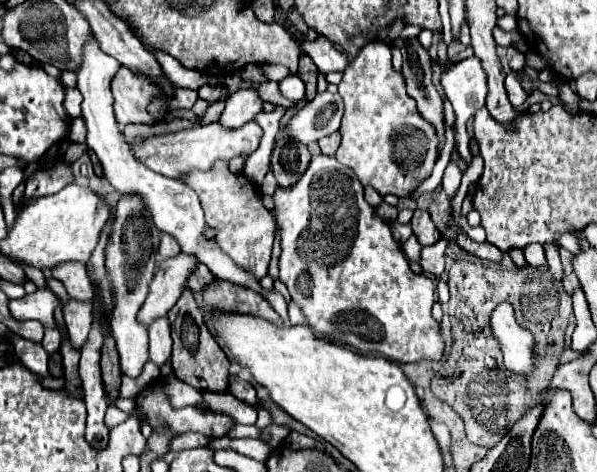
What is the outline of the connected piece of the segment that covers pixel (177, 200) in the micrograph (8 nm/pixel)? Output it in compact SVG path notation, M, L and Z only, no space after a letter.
M90 37L90 41L86 43L86 51L82 57L82 67L78 71L78 83L76 87L80 89L84 101L82 101L82 119L86 123L86 145L98 155L102 167L104 167L104 175L106 179L112 183L112 187L120 193L120 195L140 195L144 209L150 213L154 225L158 227L158 231L172 235L180 247L182 253L186 255L196 255L196 259L200 263L204 263L212 275L216 279L222 281L230 281L242 287L248 287L252 291L258 291L266 297L266 301L270 301L270 305L274 307L274 311L282 317L282 321L288 321L288 303L286 299L276 291L266 291L260 285L260 279L256 279L248 269L232 263L232 259L218 247L216 239L208 239L204 237L206 231L206 221L202 215L202 207L198 203L198 195L194 195L194 191L190 191L190 187L186 187L182 181L178 179L168 179L164 175L158 175L154 171L150 171L148 167L142 167L142 163L138 163L134 159L134 155L130 155L130 147L126 147L124 135L118 129L118 123L114 119L114 111L112 111L112 93L110 93L110 81L114 79L114 75L118 73L120 63L116 59L110 59L110 55L106 55L96 39Z

